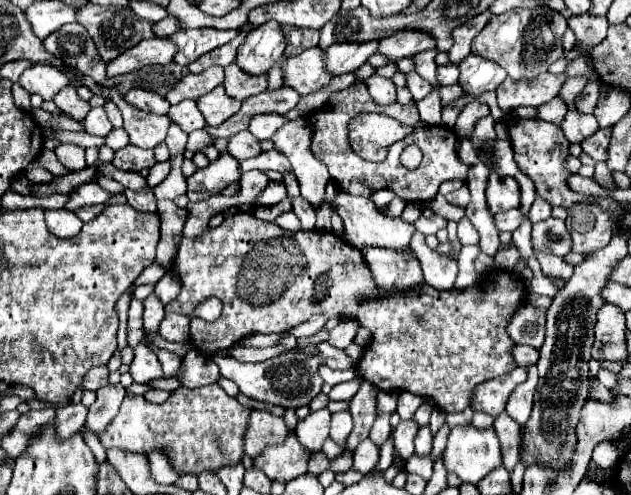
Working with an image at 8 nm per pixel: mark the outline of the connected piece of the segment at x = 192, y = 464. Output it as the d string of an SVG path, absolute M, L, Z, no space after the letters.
M210 384L206 388L178 388L164 404L150 404L144 396L126 394L118 416L102 434L98 434L104 448L122 448L132 452L150 452L150 450L164 450L172 458L172 466L182 474L200 474L204 470L218 470L220 466L238 464L244 456L244 430L248 426L250 408L242 406L236 398L228 396L218 384Z

